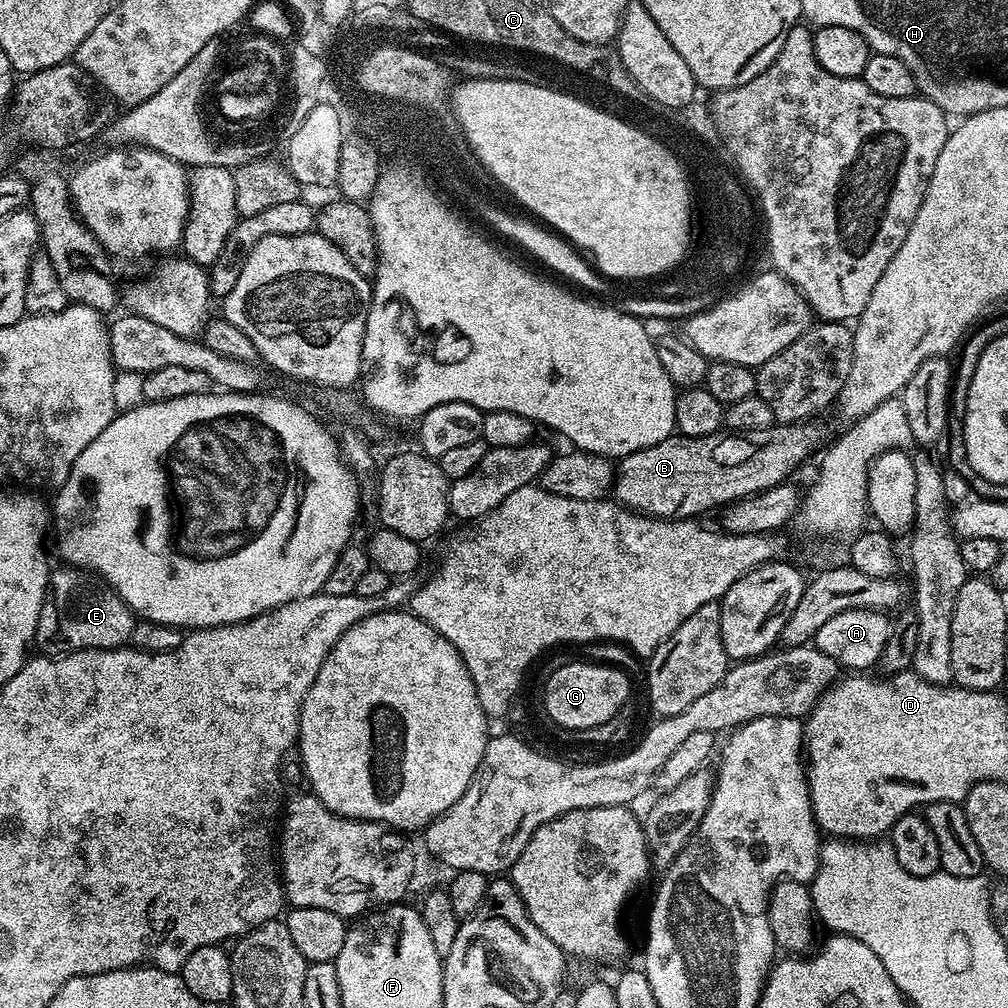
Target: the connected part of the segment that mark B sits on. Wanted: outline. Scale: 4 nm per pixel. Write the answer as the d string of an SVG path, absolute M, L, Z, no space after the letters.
M816 422L777 423L771 428L756 432L754 439L744 434L724 435L690 438L673 434L658 442L658 446L646 446L646 450L638 450L634 454L623 457L615 465L615 503L631 508L641 516L654 516L657 520L700 518L703 512L708 512L711 508L723 509L738 500L754 496L757 492L777 488L791 477L788 475L820 444L820 428Z

